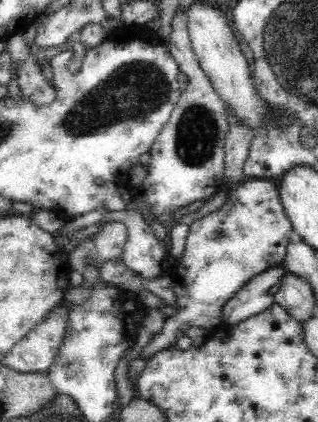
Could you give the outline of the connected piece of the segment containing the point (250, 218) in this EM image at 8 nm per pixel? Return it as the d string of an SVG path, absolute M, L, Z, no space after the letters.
M258 178L246 179L244 182L227 190L228 196L222 206L214 212L199 218L190 225L188 237L180 263L176 265L174 286L177 295L178 312L167 318L162 329L142 348L139 357L145 361L152 359L158 351L176 347L174 331L177 336L184 335L189 327L203 327L210 331L221 323L221 311L239 289L242 289L255 275L274 268L286 257L286 245L291 242L292 225L283 210L278 195L278 188L269 180Z

